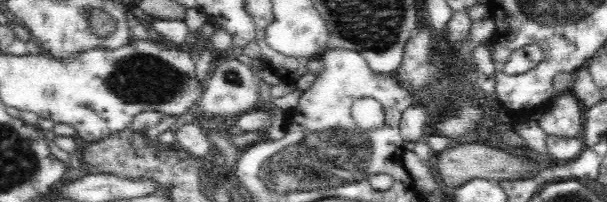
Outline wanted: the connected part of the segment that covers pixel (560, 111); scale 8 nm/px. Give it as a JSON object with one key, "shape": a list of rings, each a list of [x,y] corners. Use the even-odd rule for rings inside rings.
{"shape":[[[570,90],[558,93],[555,102],[537,118],[547,138],[582,139],[583,113],[581,104]]]}

